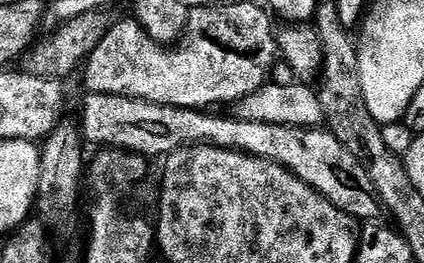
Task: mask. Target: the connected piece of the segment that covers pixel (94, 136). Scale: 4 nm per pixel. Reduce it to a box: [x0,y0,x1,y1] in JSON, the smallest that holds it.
[82,93,382,219]

